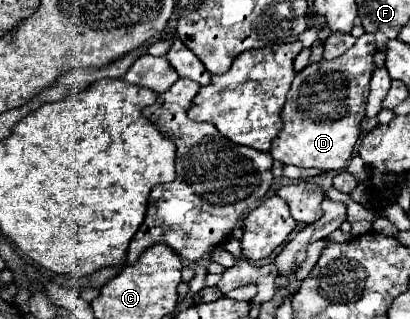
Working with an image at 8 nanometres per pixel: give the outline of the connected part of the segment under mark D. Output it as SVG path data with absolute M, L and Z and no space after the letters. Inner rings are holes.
M364 33L344 55L332 61L322 59L318 63L310 63L304 67L304 71L298 71L282 109L284 129L270 147L270 153L276 161L296 167L314 167L320 171L338 171L346 167L360 137L362 119L366 115L366 99L374 73L374 53L376 39L372 33ZM328 75L338 75L340 79L336 81L342 85L334 81L326 83Z

